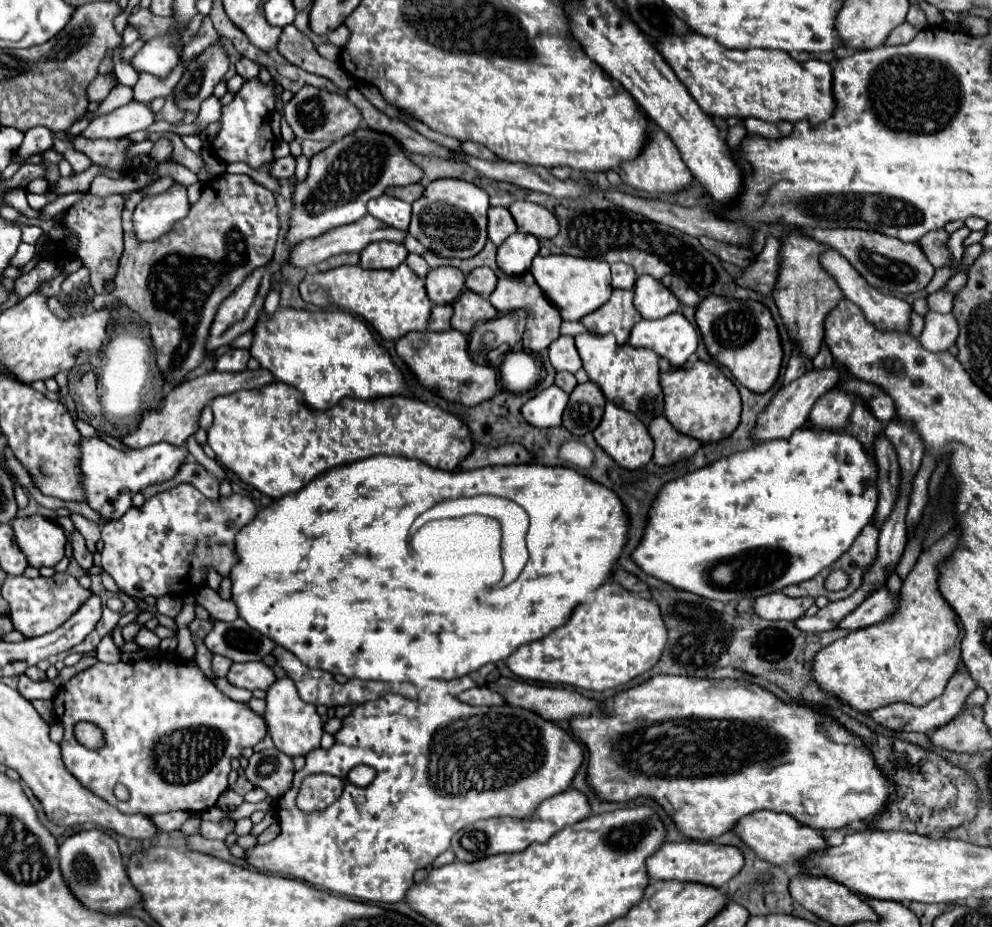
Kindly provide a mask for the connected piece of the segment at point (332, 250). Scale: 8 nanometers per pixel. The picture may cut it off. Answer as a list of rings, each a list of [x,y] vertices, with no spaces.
[[[364,215],[360,221],[356,223],[350,223],[350,225],[342,225],[342,227],[336,227],[332,229],[330,233],[324,233],[324,237],[316,237],[316,239],[310,239],[310,241],[302,241],[298,247],[292,249],[290,253],[290,263],[294,263],[296,267],[306,267],[306,265],[316,265],[332,255],[340,255],[340,253],[348,253],[348,251],[362,251],[368,243],[376,243],[376,241],[394,241],[394,243],[404,243],[406,239],[406,231],[400,231],[400,229],[392,229],[392,227],[386,227],[380,219],[372,217],[372,215]]]

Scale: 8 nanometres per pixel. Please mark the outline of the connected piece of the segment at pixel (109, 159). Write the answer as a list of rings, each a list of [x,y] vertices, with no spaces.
[[[76,137],[74,139],[74,149],[86,153],[92,163],[120,169],[124,163],[124,151],[130,141],[126,139],[84,139]]]

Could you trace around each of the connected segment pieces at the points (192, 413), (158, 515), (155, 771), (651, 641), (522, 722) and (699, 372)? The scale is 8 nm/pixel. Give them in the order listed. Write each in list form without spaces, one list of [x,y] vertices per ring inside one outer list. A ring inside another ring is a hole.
[[[262,367],[256,369],[256,371],[246,369],[246,371],[240,371],[240,373],[212,371],[212,373],[206,373],[202,377],[184,381],[182,385],[178,385],[176,389],[172,389],[168,393],[168,397],[160,403],[158,409],[142,415],[140,427],[136,431],[132,431],[130,435],[126,435],[124,443],[128,447],[138,447],[138,449],[154,445],[154,443],[160,443],[160,441],[166,441],[166,443],[172,443],[172,445],[184,445],[186,439],[198,431],[198,427],[200,427],[198,425],[200,413],[214,397],[230,395],[230,393],[240,391],[240,389],[260,389],[264,385],[270,385],[272,381],[274,381],[272,373],[268,369],[262,369]]]
[[[178,485],[176,489],[150,497],[138,509],[130,507],[124,517],[102,525],[102,569],[116,581],[122,593],[136,599],[144,599],[148,595],[184,597],[196,593],[198,587],[206,585],[210,567],[214,567],[222,577],[230,575],[232,565],[236,565],[238,559],[236,535],[240,533],[240,529],[244,529],[244,525],[248,525],[248,521],[252,521],[252,517],[256,517],[256,513],[258,507],[252,503],[252,499],[244,495],[232,493],[228,497],[218,497],[216,501],[212,501],[192,485]]]
[[[162,653],[158,655],[152,655],[152,657],[146,657],[146,659],[140,659],[140,661],[134,661],[134,663],[124,663],[124,661],[118,661],[114,665],[106,665],[106,663],[96,663],[92,665],[90,669],[74,675],[64,687],[60,687],[58,695],[54,697],[54,711],[56,711],[56,717],[62,721],[64,725],[64,739],[60,741],[60,747],[62,747],[62,757],[64,757],[64,763],[68,767],[68,771],[84,785],[88,787],[92,793],[96,793],[98,797],[102,797],[104,801],[108,801],[110,805],[118,807],[122,813],[144,813],[144,815],[156,815],[156,813],[168,813],[168,811],[204,811],[204,809],[210,809],[216,805],[218,797],[228,789],[228,773],[230,773],[230,761],[234,757],[240,757],[242,749],[246,747],[254,747],[256,743],[260,743],[264,737],[266,737],[266,725],[264,725],[264,717],[254,713],[246,703],[238,703],[238,701],[232,701],[230,697],[226,697],[202,671],[200,667],[196,665],[190,665],[188,661],[182,661],[178,657],[166,657]],[[78,721],[92,721],[96,723],[98,727],[102,727],[102,731],[106,733],[108,737],[108,743],[104,749],[100,751],[92,751],[92,749],[86,749],[82,747],[76,739],[74,739],[74,733],[72,733],[72,727],[74,723]],[[116,783],[122,783],[128,791],[130,791],[130,797],[128,801],[118,801],[114,797],[114,785]]]
[[[608,581],[604,583],[594,597],[586,599],[582,605],[578,605],[562,627],[554,629],[550,635],[546,635],[540,641],[522,645],[508,657],[508,667],[512,673],[516,673],[520,679],[526,681],[542,681],[542,683],[562,683],[592,691],[606,691],[620,685],[626,685],[634,677],[646,673],[656,665],[660,659],[660,653],[664,651],[664,641],[668,639],[668,631],[664,625],[664,619],[660,617],[660,607],[652,599],[638,597],[630,591],[626,591],[620,583]]]
[[[384,695],[376,701],[366,701],[360,703],[352,709],[352,713],[348,717],[344,717],[342,721],[342,729],[334,735],[336,743],[330,749],[316,749],[312,753],[308,753],[306,757],[306,767],[302,771],[296,771],[294,775],[294,783],[288,789],[288,793],[284,793],[278,803],[276,803],[276,817],[278,817],[278,825],[280,825],[280,835],[266,843],[266,845],[256,845],[252,849],[248,849],[248,863],[254,865],[260,871],[268,871],[268,873],[276,873],[276,875],[290,875],[294,879],[306,881],[310,885],[316,885],[320,889],[332,891],[332,893],[340,893],[340,895],[348,895],[352,899],[360,899],[363,902],[370,903],[396,903],[402,901],[408,893],[408,889],[412,887],[412,877],[418,869],[424,869],[428,865],[432,865],[432,861],[444,853],[450,847],[450,839],[452,835],[462,829],[468,823],[474,823],[478,819],[490,819],[490,817],[516,817],[516,819],[524,819],[524,817],[532,817],[532,813],[538,809],[540,801],[546,801],[552,795],[564,793],[570,785],[574,775],[578,773],[578,769],[584,763],[584,751],[580,747],[578,741],[574,741],[562,727],[558,727],[552,721],[544,721],[540,715],[528,711],[528,709],[518,709],[512,705],[500,705],[500,707],[474,707],[468,703],[462,703],[458,697],[454,695],[440,695],[440,697],[432,697],[428,701],[420,701],[420,699],[408,699],[402,695]],[[356,765],[370,765],[376,769],[376,779],[368,785],[368,787],[356,787],[352,783],[344,785],[344,791],[340,795],[340,799],[336,799],[330,807],[326,807],[324,811],[314,811],[314,813],[302,813],[294,799],[296,793],[300,789],[300,783],[304,777],[312,775],[312,773],[328,773],[328,775],[336,775],[340,779],[346,781],[346,769],[352,769]]]
[[[694,359],[684,367],[664,371],[660,385],[664,391],[664,415],[680,433],[696,437],[702,443],[712,443],[730,437],[738,427],[742,411],[740,393],[716,365]]]

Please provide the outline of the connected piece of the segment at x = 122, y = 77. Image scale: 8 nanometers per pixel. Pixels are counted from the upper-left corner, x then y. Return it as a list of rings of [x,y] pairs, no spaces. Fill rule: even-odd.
[[[117,47],[114,50],[114,73],[116,74],[120,84],[133,87],[137,81],[139,75],[132,68],[132,66],[125,64],[121,60],[121,51],[123,47]]]

